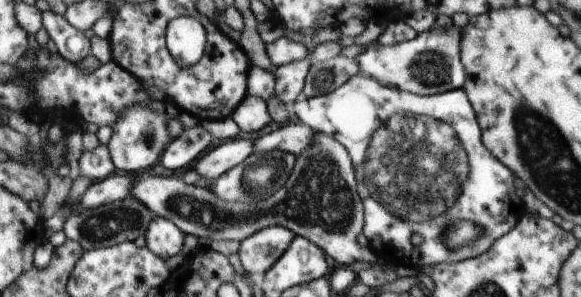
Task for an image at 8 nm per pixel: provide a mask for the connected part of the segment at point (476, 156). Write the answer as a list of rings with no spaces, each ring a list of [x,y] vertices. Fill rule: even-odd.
[[[359,76],[351,77],[345,81],[339,88],[333,90],[327,95],[313,96],[310,98],[300,97],[296,99],[291,105],[288,105],[295,117],[297,117],[299,123],[307,125],[311,130],[321,131],[323,135],[327,137],[333,137],[337,143],[341,143],[345,147],[349,157],[353,161],[353,165],[357,167],[357,193],[361,197],[361,201],[364,201],[364,232],[363,235],[367,239],[367,247],[385,263],[389,263],[396,267],[397,270],[401,270],[407,273],[415,273],[424,267],[430,265],[437,265],[440,263],[453,263],[469,259],[471,257],[477,257],[483,252],[487,252],[491,247],[493,241],[498,237],[504,236],[513,226],[526,214],[525,205],[515,194],[515,187],[513,186],[514,174],[512,170],[507,169],[502,163],[499,163],[482,144],[480,138],[480,129],[477,121],[475,121],[475,112],[473,111],[472,104],[468,100],[467,94],[464,89],[452,89],[448,92],[430,96],[420,96],[412,94],[407,91],[391,90],[386,86],[380,86],[373,78],[365,78]],[[453,221],[471,221],[475,223],[477,227],[483,229],[483,235],[479,239],[475,239],[471,245],[465,245],[465,247],[459,247],[459,249],[447,249],[445,247],[445,241],[443,241],[443,231],[449,223]],[[419,233],[421,235],[421,245],[413,246],[409,242],[411,235]]]

